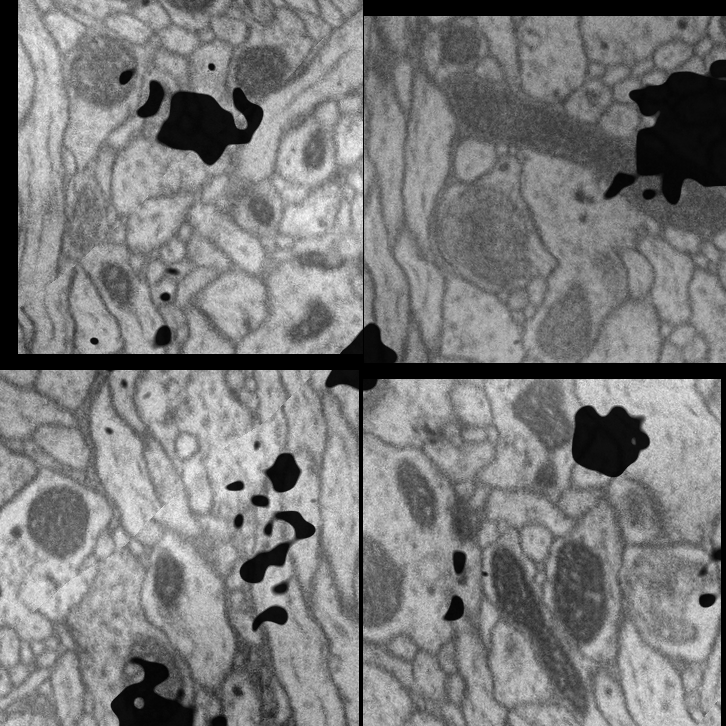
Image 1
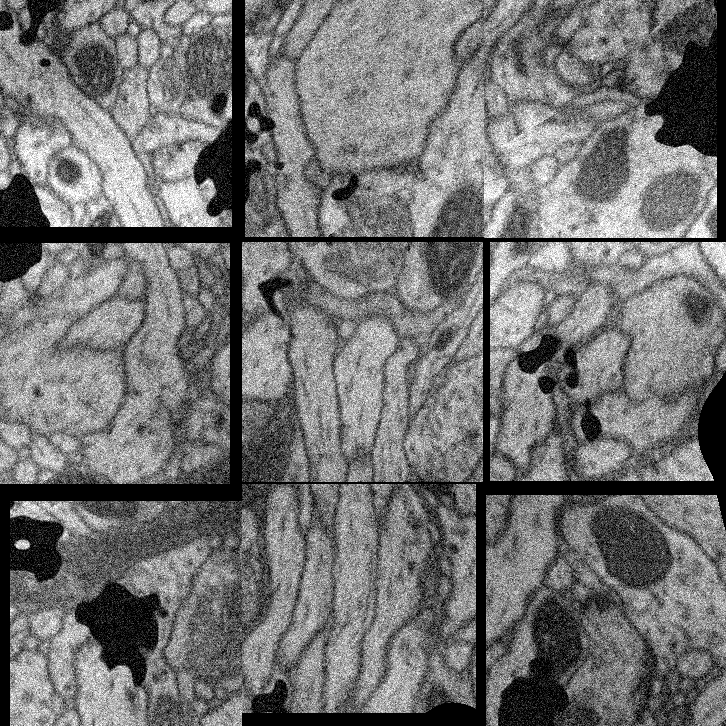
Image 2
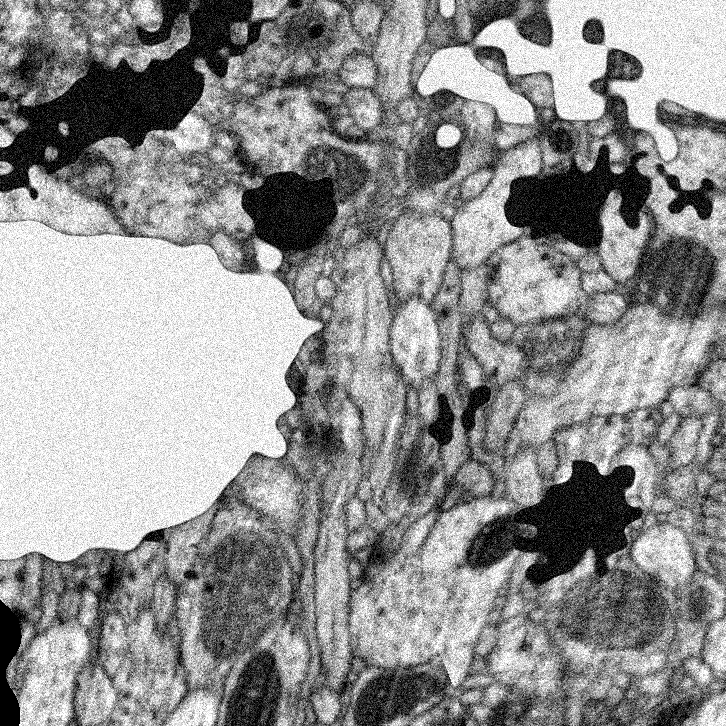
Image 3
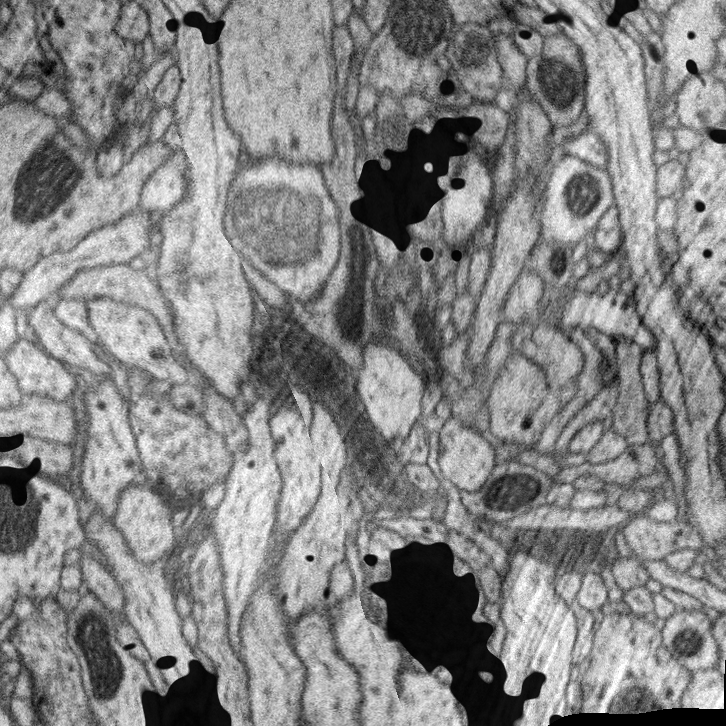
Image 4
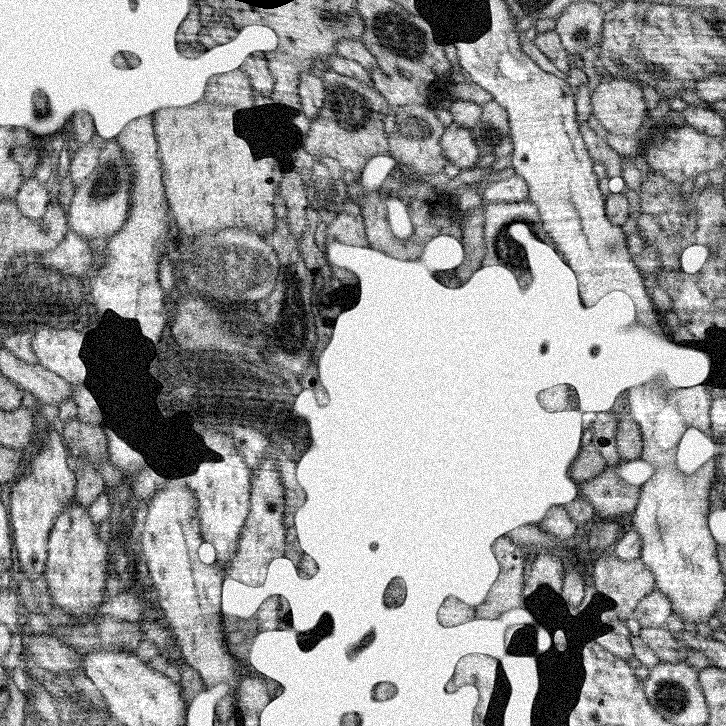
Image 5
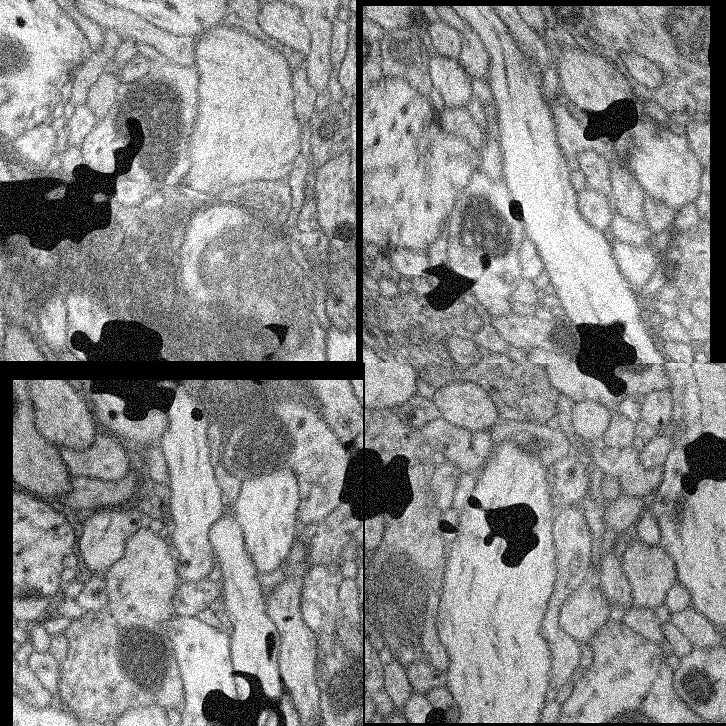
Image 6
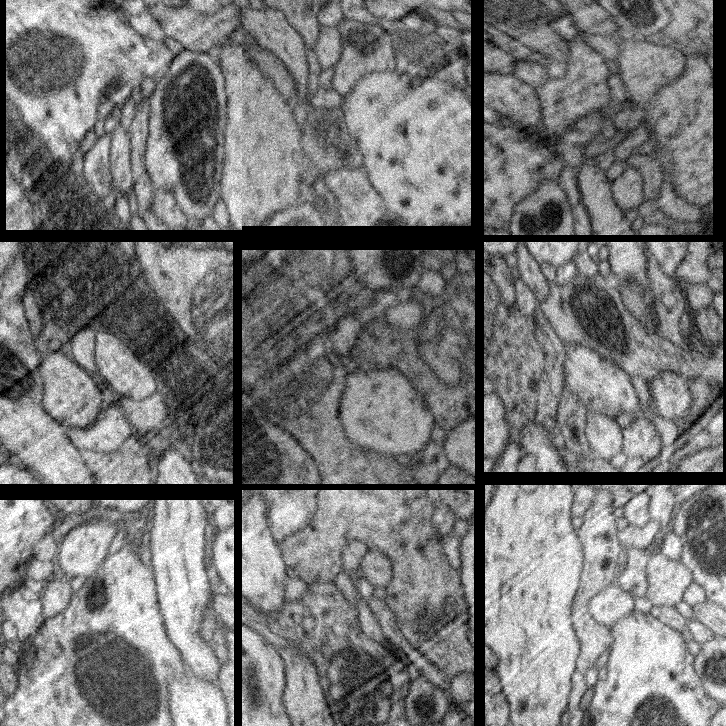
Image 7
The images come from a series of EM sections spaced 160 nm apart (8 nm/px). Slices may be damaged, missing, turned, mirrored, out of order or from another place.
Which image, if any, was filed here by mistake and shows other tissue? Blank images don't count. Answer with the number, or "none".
3

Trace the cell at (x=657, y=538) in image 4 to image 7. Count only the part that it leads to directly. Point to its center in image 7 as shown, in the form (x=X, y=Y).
(x=668, y=581)

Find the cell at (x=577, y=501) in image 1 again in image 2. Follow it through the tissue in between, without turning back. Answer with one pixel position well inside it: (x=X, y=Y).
(x=634, y=189)

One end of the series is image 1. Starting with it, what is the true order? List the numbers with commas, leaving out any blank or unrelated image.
1, 2, 4, 5, 6, 7

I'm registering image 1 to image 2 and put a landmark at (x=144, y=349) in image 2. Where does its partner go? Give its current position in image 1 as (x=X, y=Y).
(x=218, y=325)

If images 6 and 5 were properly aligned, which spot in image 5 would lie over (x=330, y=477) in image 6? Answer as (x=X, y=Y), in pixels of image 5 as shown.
(x=280, y=490)

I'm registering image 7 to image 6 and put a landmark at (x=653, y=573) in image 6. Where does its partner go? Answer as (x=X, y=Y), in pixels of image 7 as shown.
(x=674, y=571)

